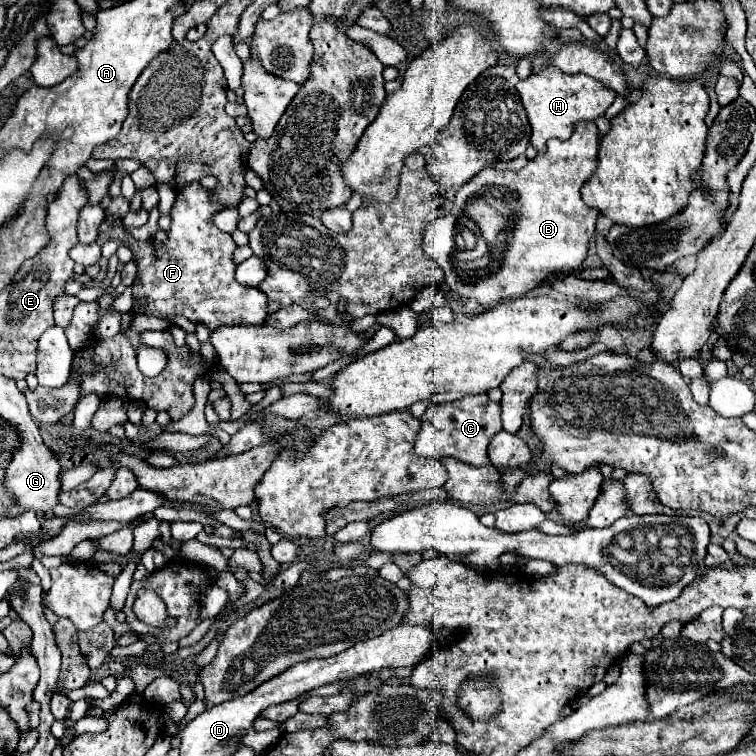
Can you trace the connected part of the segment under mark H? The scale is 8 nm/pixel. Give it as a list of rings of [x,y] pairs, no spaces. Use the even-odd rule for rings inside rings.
[[[553,64],[545,66],[541,72],[531,74],[523,82],[517,84],[517,92],[521,94],[521,102],[527,110],[527,118],[531,124],[531,144],[543,152],[545,142],[549,138],[569,138],[573,134],[573,126],[579,120],[597,120],[607,112],[607,108],[615,100],[615,92],[605,88],[603,82],[585,76],[585,74],[565,74]]]

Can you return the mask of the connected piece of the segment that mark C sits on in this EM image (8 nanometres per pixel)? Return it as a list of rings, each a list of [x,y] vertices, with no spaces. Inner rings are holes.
[[[487,394],[465,396],[457,402],[429,406],[425,416],[421,418],[421,430],[415,438],[415,454],[421,458],[441,460],[443,456],[451,456],[459,462],[471,466],[489,466],[487,446],[493,436],[501,430],[501,406],[489,400]]]

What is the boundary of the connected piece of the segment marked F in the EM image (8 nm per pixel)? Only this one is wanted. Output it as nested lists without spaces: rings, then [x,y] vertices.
[[[193,182],[185,186],[181,192],[177,192],[175,206],[171,210],[171,230],[169,242],[159,244],[155,240],[141,242],[135,240],[125,232],[123,226],[111,228],[105,234],[99,236],[101,242],[105,240],[123,240],[131,246],[133,254],[139,258],[139,276],[133,284],[133,298],[145,298],[147,310],[145,314],[165,318],[169,320],[175,314],[181,314],[189,318],[191,322],[203,320],[209,330],[215,330],[215,326],[241,326],[241,324],[253,324],[261,326],[267,316],[267,298],[259,288],[253,286],[241,286],[233,278],[233,250],[237,248],[231,234],[221,232],[211,224],[211,216],[219,212],[221,208],[217,202],[211,200],[209,190],[201,188],[199,182]]]

